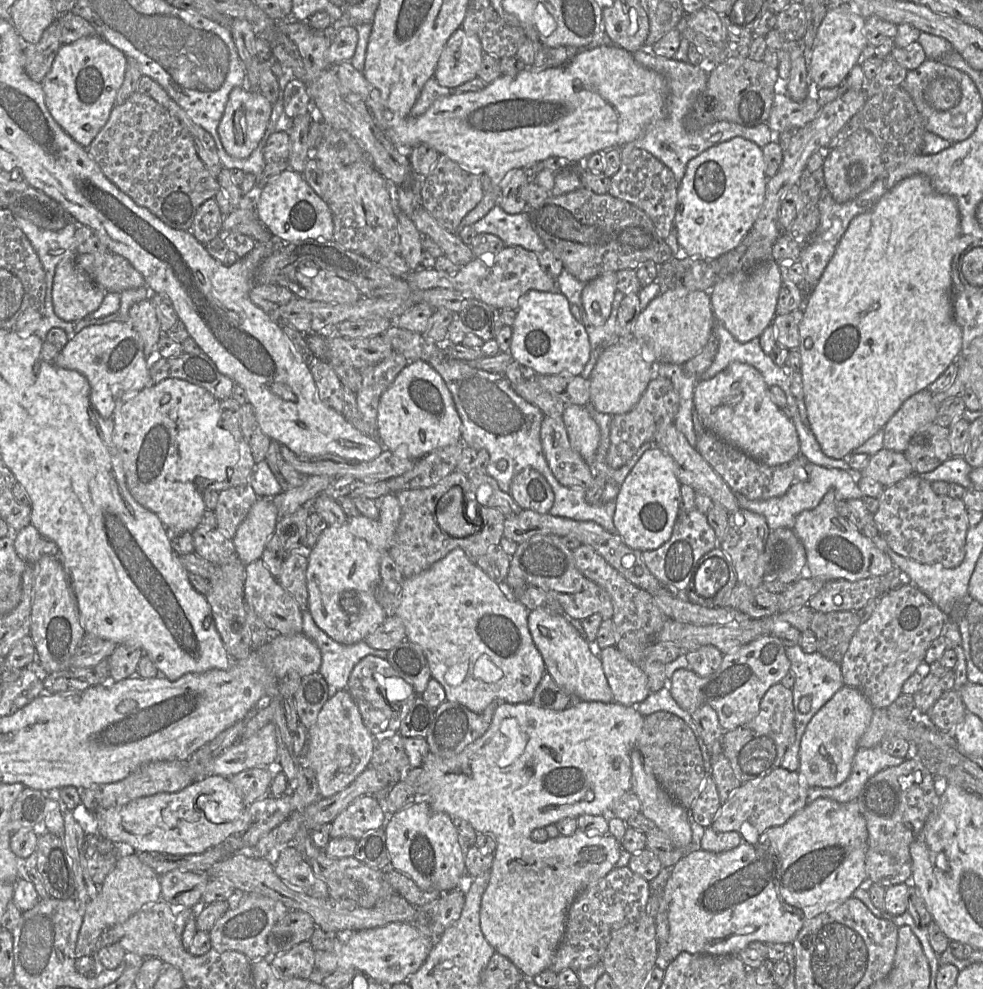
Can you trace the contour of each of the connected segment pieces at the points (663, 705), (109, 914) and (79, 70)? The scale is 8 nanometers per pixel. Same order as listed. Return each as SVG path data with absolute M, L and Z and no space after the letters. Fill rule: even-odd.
M666 686L662 687L655 693L651 693L644 701L636 704L633 707L635 707L635 709L644 717L658 711L665 711L673 713L676 716L680 717L683 721L685 721L696 735L702 752L704 768L707 774L710 774L711 757L700 732L693 718L691 717L691 714L678 705L678 703L672 697L670 690Z
M120 846L120 856L115 868L107 875L99 886L98 895L86 905L83 923L76 943L76 957L92 954L96 939L101 933L115 925L122 924L130 916L161 900L160 876L144 864L138 857L138 852Z
M100 36L82 37L60 47L42 83L45 104L54 120L88 149L107 123L127 69L126 55Z

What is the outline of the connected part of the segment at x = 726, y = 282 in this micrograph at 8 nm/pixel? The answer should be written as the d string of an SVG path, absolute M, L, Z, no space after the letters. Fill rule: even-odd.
M773 259L751 270L738 270L719 279L709 291L716 322L722 323L740 343L759 338L776 316L776 305L783 280Z

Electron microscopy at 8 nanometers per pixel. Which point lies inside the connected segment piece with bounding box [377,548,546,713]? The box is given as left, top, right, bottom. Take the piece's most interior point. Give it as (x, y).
(453, 610)

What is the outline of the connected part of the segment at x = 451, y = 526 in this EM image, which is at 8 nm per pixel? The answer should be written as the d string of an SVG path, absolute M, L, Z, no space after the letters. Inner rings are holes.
M461 487L450 488L438 501L436 521L448 535L462 538L480 529L480 522L473 523L465 517L464 494Z

